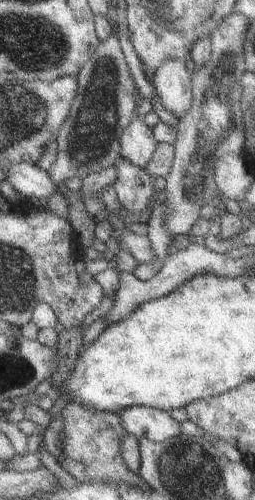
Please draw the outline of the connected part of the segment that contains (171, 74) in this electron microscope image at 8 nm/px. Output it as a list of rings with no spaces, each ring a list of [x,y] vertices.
[[[165,59],[153,73],[153,79],[163,107],[181,119],[193,103],[191,73],[187,65],[179,59]]]

